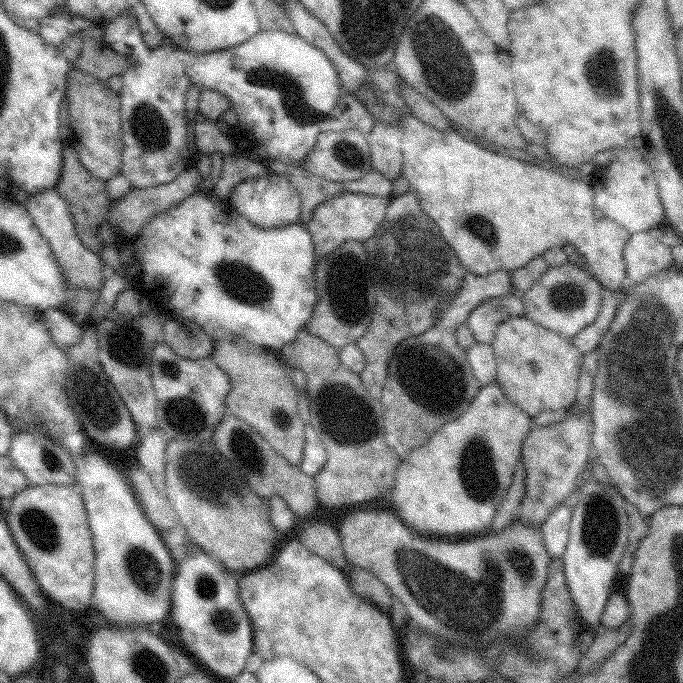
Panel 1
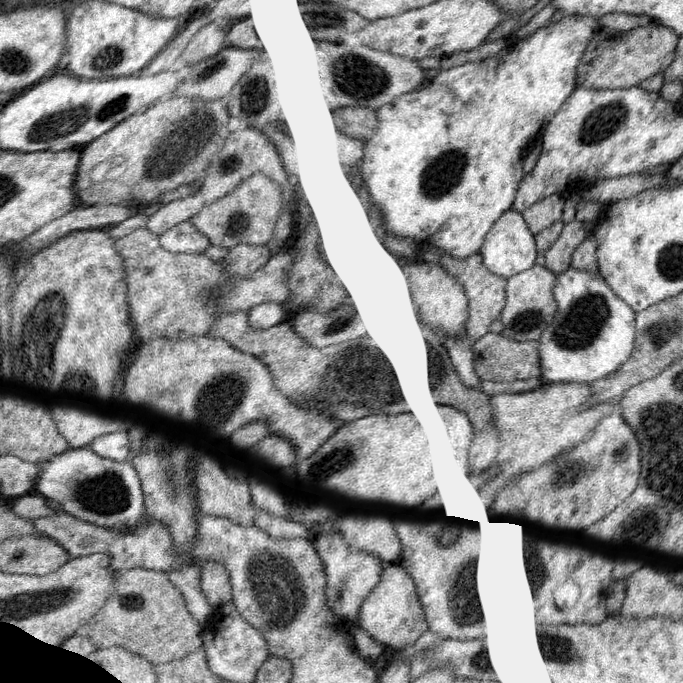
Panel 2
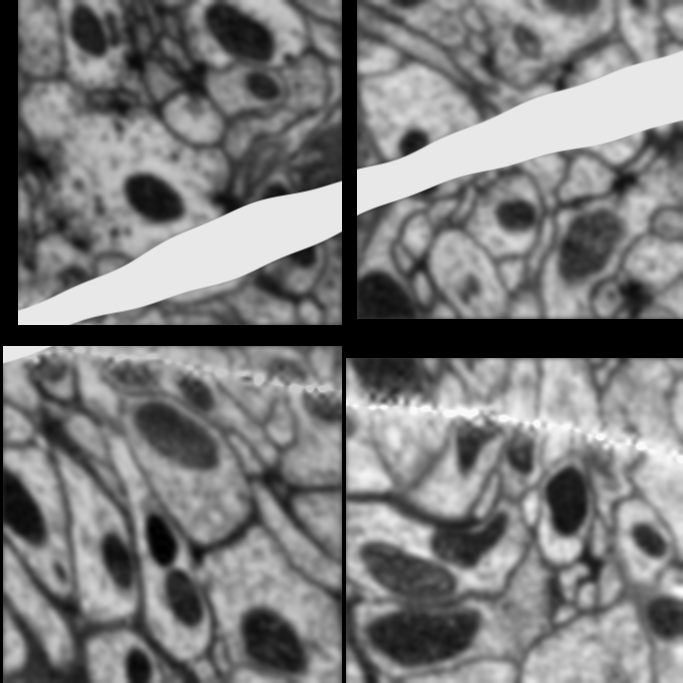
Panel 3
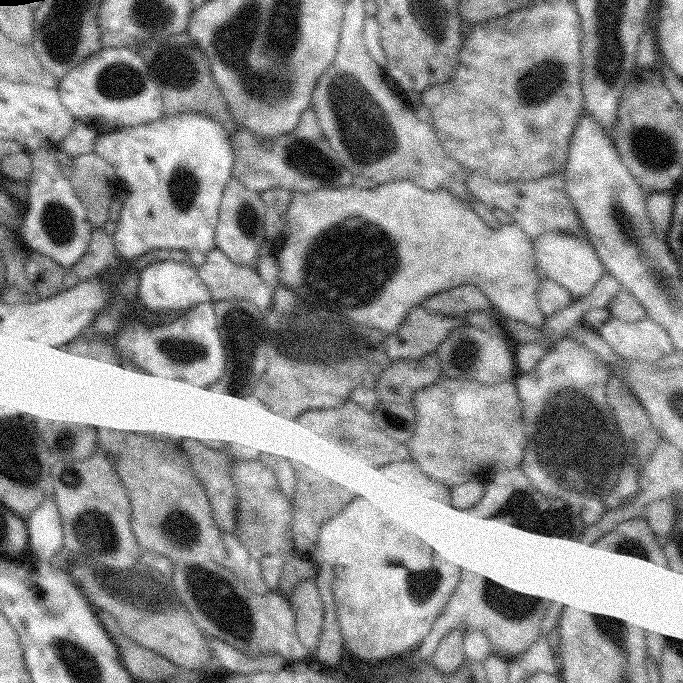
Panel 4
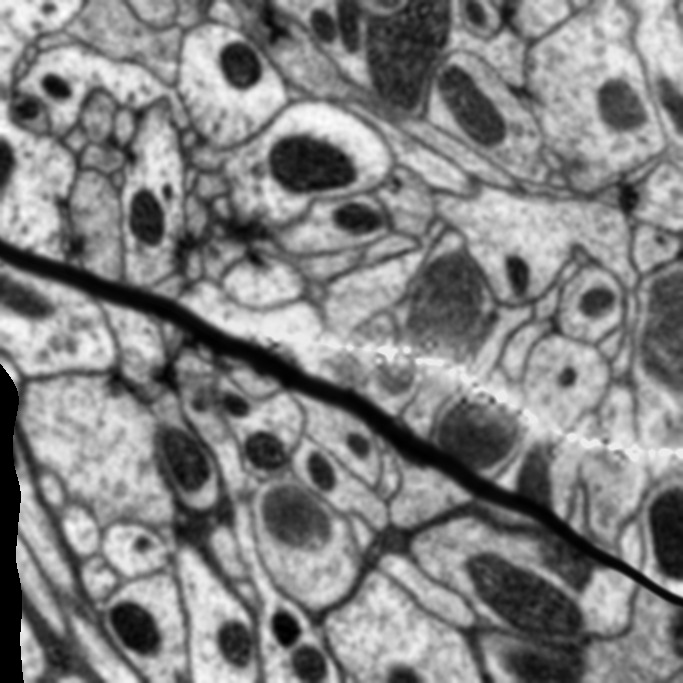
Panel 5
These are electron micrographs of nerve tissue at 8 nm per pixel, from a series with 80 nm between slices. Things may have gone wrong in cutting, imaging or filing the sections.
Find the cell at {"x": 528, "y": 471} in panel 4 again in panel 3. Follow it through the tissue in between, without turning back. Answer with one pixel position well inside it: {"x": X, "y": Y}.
{"x": 593, "y": 236}

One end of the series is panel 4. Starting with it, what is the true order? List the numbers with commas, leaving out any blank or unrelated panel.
4, 1, 5, 3, 2

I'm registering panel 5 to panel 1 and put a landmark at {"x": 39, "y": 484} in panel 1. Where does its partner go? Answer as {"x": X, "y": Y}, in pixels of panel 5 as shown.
{"x": 126, "y": 573}

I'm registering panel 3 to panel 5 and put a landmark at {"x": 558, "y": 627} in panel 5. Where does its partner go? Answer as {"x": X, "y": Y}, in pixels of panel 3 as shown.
{"x": 445, "y": 599}

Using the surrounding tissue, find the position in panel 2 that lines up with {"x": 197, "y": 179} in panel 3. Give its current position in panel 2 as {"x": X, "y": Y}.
{"x": 449, "y": 230}

